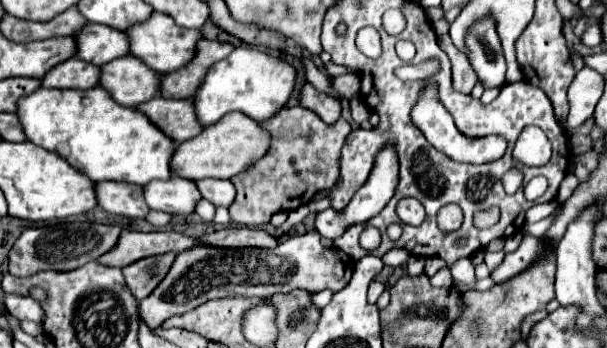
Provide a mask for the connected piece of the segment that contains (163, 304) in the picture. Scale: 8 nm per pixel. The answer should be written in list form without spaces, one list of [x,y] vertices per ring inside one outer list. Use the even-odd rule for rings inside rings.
[[[307,231],[305,235],[293,235],[287,237],[285,241],[281,241],[275,249],[257,249],[257,247],[245,247],[245,249],[223,249],[223,247],[191,247],[191,251],[183,251],[177,255],[171,271],[167,273],[167,279],[163,279],[159,283],[159,287],[145,297],[139,303],[139,311],[141,317],[145,319],[145,323],[149,327],[161,327],[161,323],[173,315],[183,315],[195,307],[199,307],[199,303],[207,303],[209,299],[223,299],[223,297],[233,297],[233,295],[241,295],[241,297],[269,297],[275,293],[289,293],[293,289],[307,289],[311,293],[323,291],[323,289],[331,289],[331,291],[339,291],[343,289],[353,275],[355,269],[355,261],[345,255],[339,249],[327,249],[319,243],[319,233],[317,231]]]

